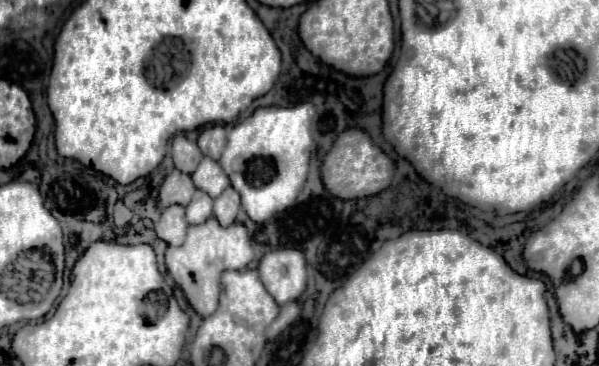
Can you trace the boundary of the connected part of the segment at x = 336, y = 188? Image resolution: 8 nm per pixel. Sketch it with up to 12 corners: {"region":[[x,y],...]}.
{"region":[[362,129],[340,133],[322,163],[340,199],[390,185],[394,161]]}

